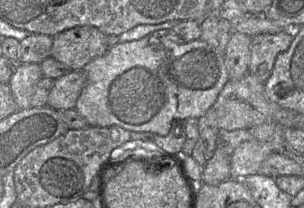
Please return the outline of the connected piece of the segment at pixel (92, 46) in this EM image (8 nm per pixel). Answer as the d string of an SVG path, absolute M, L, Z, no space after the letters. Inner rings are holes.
M74 27L53 38L50 57L66 65L71 71L83 71L90 61L109 50L107 38L107 35L95 27Z

